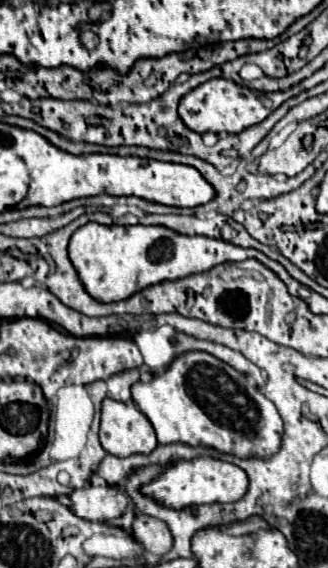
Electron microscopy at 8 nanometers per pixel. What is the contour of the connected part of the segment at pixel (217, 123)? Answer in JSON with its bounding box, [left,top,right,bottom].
[179,79,299,133]

